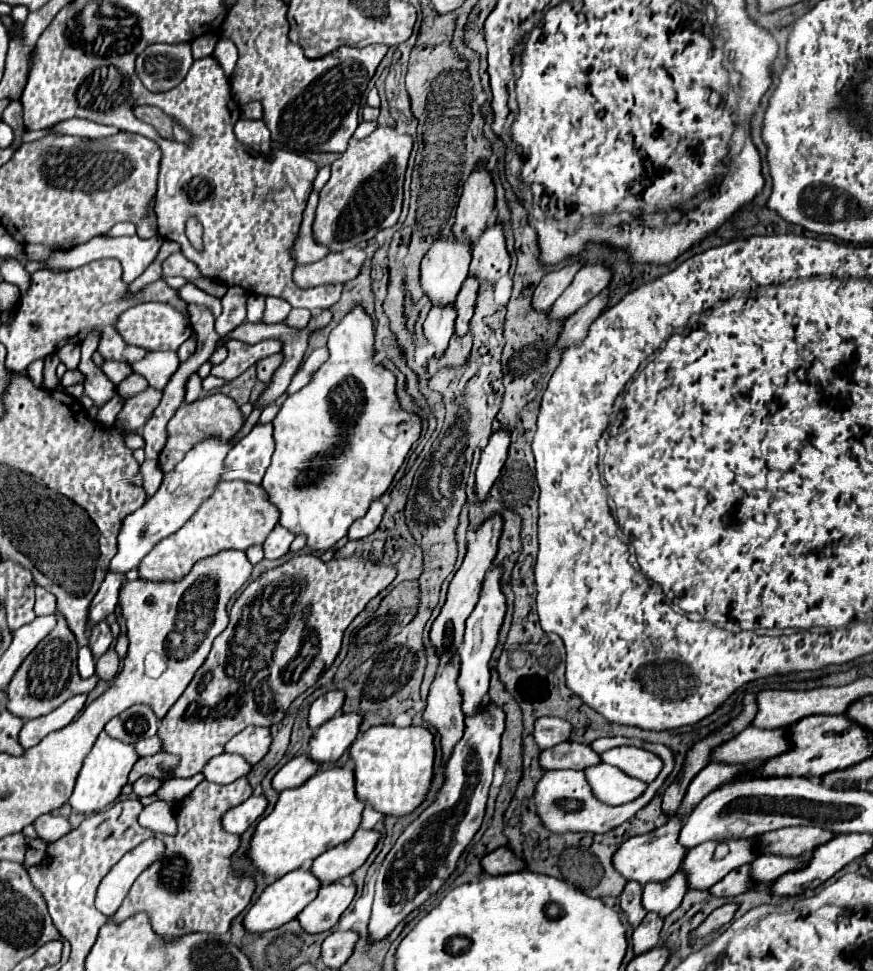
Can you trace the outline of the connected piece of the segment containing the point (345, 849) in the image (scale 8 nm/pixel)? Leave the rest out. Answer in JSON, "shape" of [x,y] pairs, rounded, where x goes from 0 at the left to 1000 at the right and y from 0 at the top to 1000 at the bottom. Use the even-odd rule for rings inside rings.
{"shape":[[[410,855],[403,865],[378,873],[376,877],[367,880],[360,888],[355,898],[371,910],[385,908],[401,902],[408,894],[412,894],[424,877],[428,875],[435,859],[428,855]]]}

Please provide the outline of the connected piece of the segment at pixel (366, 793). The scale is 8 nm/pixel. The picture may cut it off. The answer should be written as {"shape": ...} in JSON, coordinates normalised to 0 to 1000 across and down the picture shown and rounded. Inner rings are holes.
{"shape":[[[426,748],[403,764],[401,783],[405,785],[408,820],[438,838],[463,840],[483,828],[493,812],[497,760],[479,748]]]}

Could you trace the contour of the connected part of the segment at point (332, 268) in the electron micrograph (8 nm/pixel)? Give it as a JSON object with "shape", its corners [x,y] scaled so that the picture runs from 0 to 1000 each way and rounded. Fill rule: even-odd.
{"shape":[[[378,260],[369,268],[353,272],[353,274],[339,274],[337,276],[337,290],[344,297],[360,297],[369,292],[394,292],[410,284],[412,276],[396,270],[392,262]]]}

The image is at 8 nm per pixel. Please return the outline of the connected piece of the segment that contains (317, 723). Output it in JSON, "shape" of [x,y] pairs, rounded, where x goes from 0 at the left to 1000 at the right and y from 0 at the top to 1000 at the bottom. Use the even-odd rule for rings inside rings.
{"shape":[[[383,711],[383,713],[373,713],[367,719],[360,721],[360,725],[355,727],[355,735],[353,735],[353,748],[357,752],[367,750],[371,744],[376,744],[380,737],[385,737],[385,733],[389,733],[394,723],[394,715]]]}

